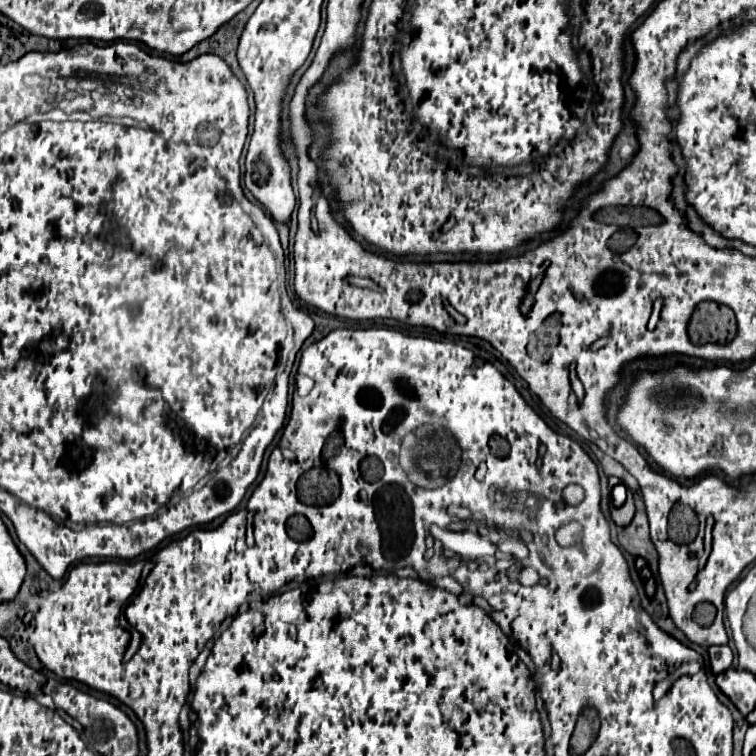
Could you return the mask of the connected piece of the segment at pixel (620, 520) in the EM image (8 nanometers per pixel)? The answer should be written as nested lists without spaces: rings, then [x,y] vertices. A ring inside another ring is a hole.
[[[630,495],[628,501],[624,503],[624,507],[612,509],[610,515],[612,515],[612,521],[614,521],[616,525],[620,525],[620,527],[628,525],[628,523],[632,521],[632,517],[634,517],[634,501],[632,501],[632,495]]]

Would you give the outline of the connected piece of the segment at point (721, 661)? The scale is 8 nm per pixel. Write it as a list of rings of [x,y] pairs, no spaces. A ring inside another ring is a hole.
[[[712,645],[708,653],[710,653],[710,667],[714,673],[722,673],[732,665],[734,655],[728,645]]]

